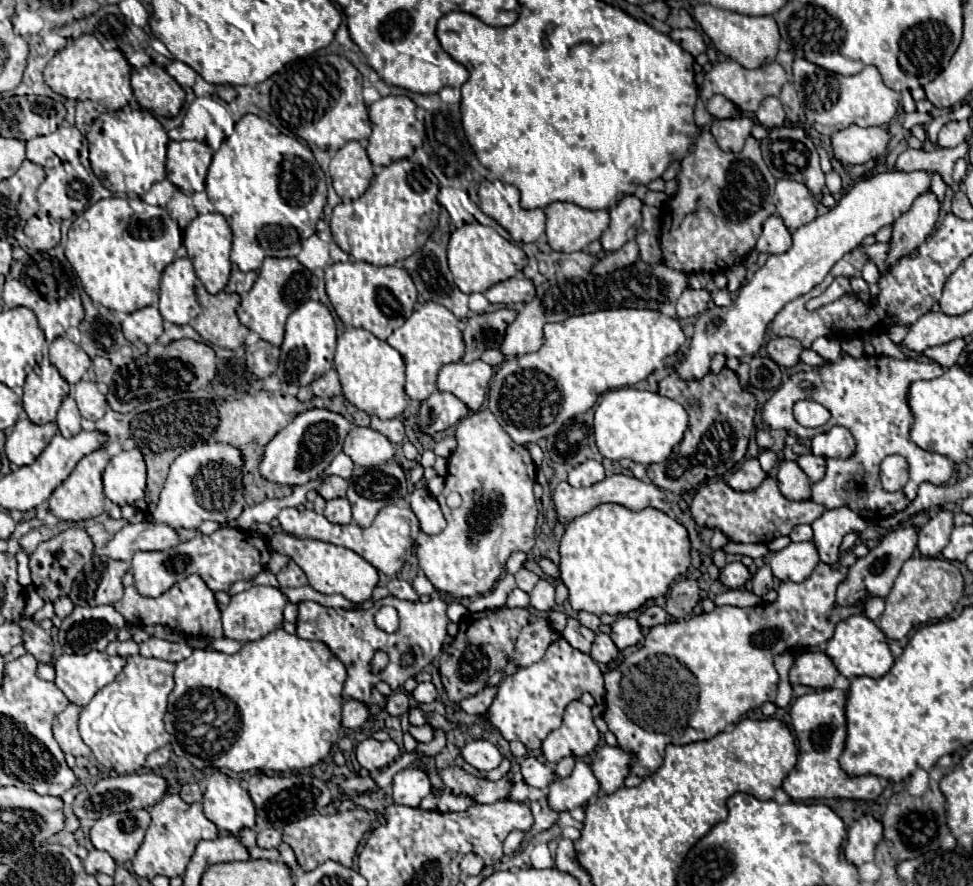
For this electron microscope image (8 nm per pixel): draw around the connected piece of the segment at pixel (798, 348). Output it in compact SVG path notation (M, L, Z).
M780 336L780 338L770 340L766 350L768 350L768 356L776 364L780 364L780 366L794 366L794 364L798 364L798 356L802 352L802 344L798 340L794 340L794 338L786 338L786 336L782 338Z

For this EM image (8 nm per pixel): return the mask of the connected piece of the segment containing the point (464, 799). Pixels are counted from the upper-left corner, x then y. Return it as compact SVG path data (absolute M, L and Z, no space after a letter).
M444 790L440 794L440 810L442 812L460 812L460 810L468 810L470 806L474 806L474 798L466 796L466 794L454 794L454 792L448 792Z

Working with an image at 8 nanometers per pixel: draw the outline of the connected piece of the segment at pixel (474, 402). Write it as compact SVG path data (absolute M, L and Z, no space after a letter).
M474 360L470 364L446 364L438 374L438 390L454 394L468 406L470 412L476 412L486 398L492 376L492 366L482 360Z

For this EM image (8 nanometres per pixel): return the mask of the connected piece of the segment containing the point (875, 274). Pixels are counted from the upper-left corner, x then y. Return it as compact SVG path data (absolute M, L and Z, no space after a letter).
M867 261L862 270L862 278L868 283L870 289L870 300L872 301L879 293L878 281L880 273L877 266Z

